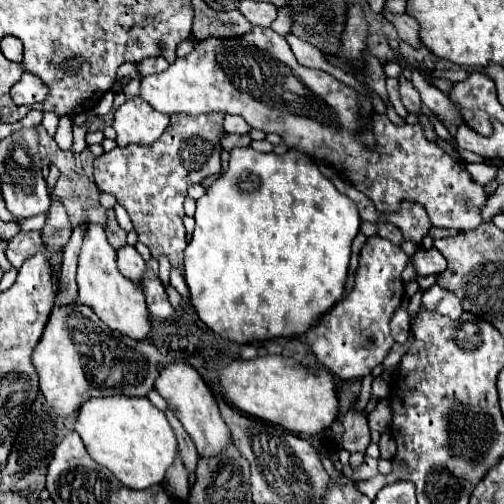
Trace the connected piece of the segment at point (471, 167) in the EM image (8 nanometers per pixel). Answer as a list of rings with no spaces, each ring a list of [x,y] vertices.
[[[468,163],[466,167],[468,167],[468,173],[470,173],[474,179],[478,179],[478,183],[484,183],[484,185],[492,183],[492,181],[494,181],[494,177],[496,177],[496,173],[498,173],[498,167],[494,167],[494,165]]]

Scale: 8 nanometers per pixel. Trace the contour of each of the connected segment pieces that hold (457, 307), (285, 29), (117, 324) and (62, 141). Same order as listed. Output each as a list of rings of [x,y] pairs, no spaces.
[[[438,285],[430,287],[422,295],[422,307],[428,311],[436,311],[440,315],[446,315],[450,319],[458,319],[462,315],[460,299],[454,297],[450,291],[440,289]]]
[[[280,7],[278,9],[278,16],[272,22],[271,28],[279,35],[284,36],[287,33],[291,32],[290,27],[291,27],[290,11],[286,8]]]
[[[84,223],[86,237],[78,261],[78,303],[88,305],[110,329],[130,335],[130,339],[148,339],[152,325],[140,287],[134,287],[116,267],[116,249],[110,247],[104,225]]]
[[[60,117],[58,131],[56,131],[56,143],[60,149],[68,151],[72,147],[72,119],[70,117]]]

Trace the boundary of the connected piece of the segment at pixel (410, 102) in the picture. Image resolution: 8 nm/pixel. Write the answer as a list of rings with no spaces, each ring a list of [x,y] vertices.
[[[404,75],[398,77],[398,83],[400,83],[400,99],[402,99],[402,105],[406,107],[406,111],[408,113],[418,113],[420,105],[422,105],[418,91],[412,87],[412,83]]]

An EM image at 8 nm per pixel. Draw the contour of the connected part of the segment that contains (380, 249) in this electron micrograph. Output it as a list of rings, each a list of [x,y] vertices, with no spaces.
[[[376,235],[368,237],[360,251],[354,289],[326,315],[324,321],[318,321],[304,335],[316,359],[340,379],[370,375],[394,345],[390,335],[390,317],[404,297],[404,283],[400,273],[408,261],[410,257],[398,245]]]

